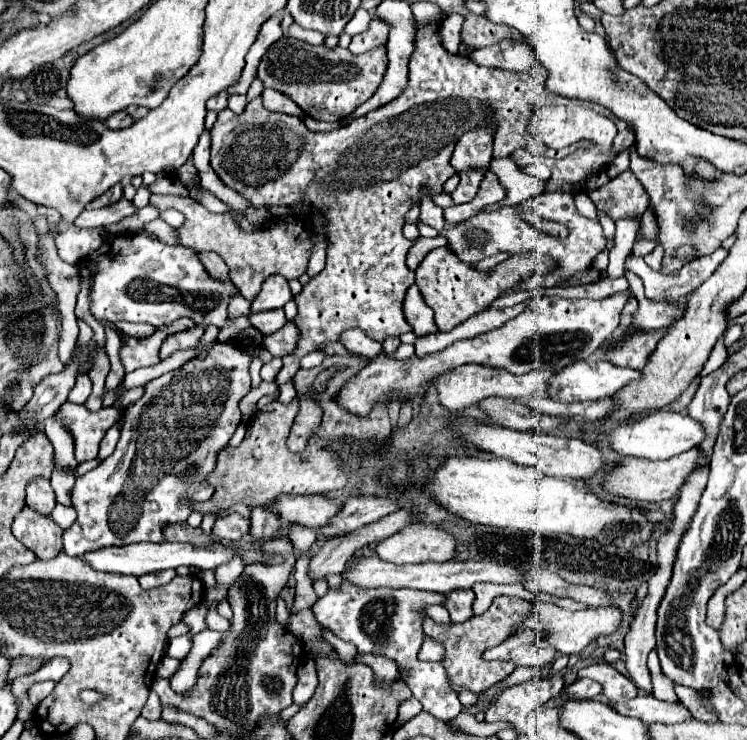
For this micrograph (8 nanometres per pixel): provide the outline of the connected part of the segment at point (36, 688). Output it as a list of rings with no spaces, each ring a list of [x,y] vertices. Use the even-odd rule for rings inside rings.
[[[46,680],[37,682],[29,688],[29,702],[34,706],[37,706],[42,700],[44,700],[51,692],[53,692],[56,683],[53,680]]]

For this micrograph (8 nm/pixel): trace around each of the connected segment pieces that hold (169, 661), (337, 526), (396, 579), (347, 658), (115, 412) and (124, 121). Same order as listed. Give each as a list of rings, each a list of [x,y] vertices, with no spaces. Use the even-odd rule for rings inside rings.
[[[163,656],[163,660],[161,660],[159,666],[157,666],[157,674],[159,674],[161,678],[169,680],[169,678],[177,672],[179,666],[181,666],[181,660],[175,660],[175,658],[169,658],[169,656]]]
[[[353,496],[349,498],[343,508],[335,514],[331,524],[319,528],[325,538],[335,538],[349,534],[365,524],[377,522],[379,518],[395,512],[399,506],[389,498],[373,498],[373,496]]]
[[[361,556],[353,562],[351,568],[345,568],[345,580],[349,580],[355,586],[361,588],[417,588],[417,590],[429,590],[429,592],[451,592],[451,590],[469,590],[473,584],[479,582],[493,582],[493,584],[521,584],[523,576],[521,570],[513,568],[506,563],[498,563],[493,560],[481,560],[481,562],[423,562],[423,564],[407,564],[397,566],[391,562],[383,562],[377,556]]]
[[[325,628],[325,632],[323,632],[323,638],[325,638],[325,640],[329,640],[329,644],[333,644],[335,652],[339,654],[339,658],[341,658],[345,664],[355,664],[357,650],[355,650],[355,646],[353,646],[353,644],[343,642],[343,640],[341,640],[341,638],[337,638],[335,634],[331,634],[327,628]]]
[[[65,402],[61,406],[59,416],[67,420],[67,426],[75,436],[77,462],[85,462],[97,458],[101,438],[119,420],[121,410],[111,406],[111,408],[101,408],[97,412],[91,412],[83,404]]]
[[[115,112],[113,116],[109,116],[109,120],[105,122],[109,128],[119,130],[119,128],[127,128],[133,124],[133,118],[127,112]]]

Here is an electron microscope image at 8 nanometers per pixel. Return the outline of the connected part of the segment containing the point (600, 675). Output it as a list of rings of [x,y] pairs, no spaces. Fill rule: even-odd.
[[[595,664],[589,668],[583,668],[579,672],[579,678],[589,676],[591,680],[597,680],[603,686],[603,694],[607,700],[629,700],[637,696],[637,688],[635,684],[619,674],[615,668],[611,668],[609,664]]]

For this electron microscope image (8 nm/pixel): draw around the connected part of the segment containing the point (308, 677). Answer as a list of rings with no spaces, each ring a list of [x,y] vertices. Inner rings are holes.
[[[311,660],[303,662],[297,670],[297,686],[293,690],[293,702],[303,706],[315,692],[315,688],[318,686],[317,670],[315,670],[315,664],[311,664]]]

